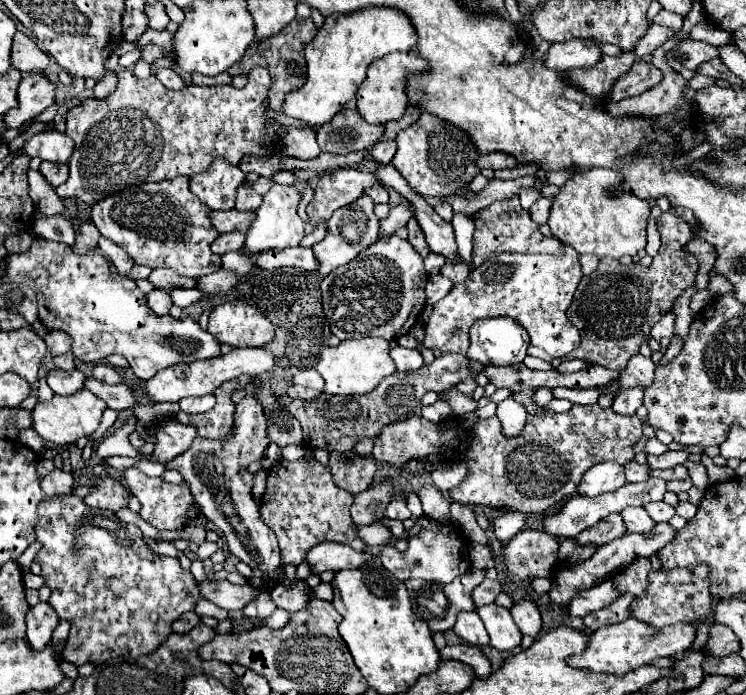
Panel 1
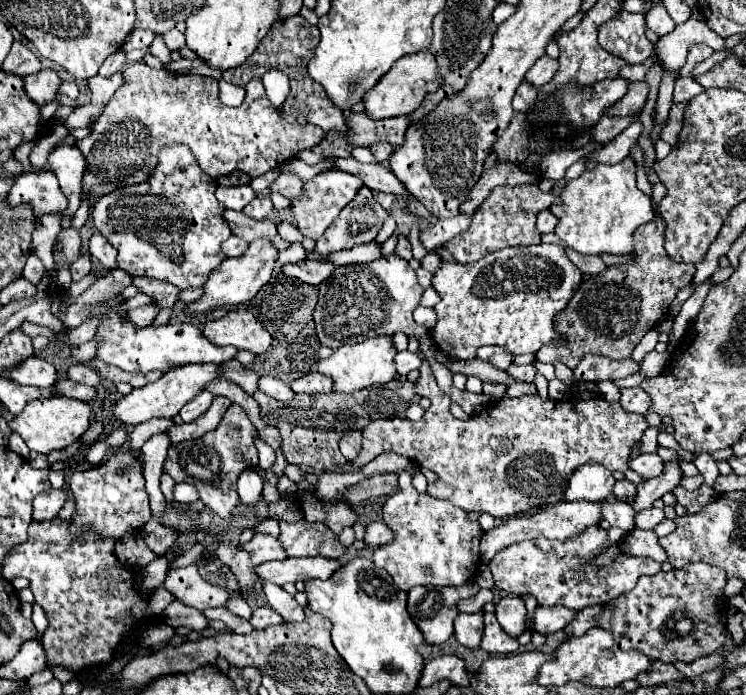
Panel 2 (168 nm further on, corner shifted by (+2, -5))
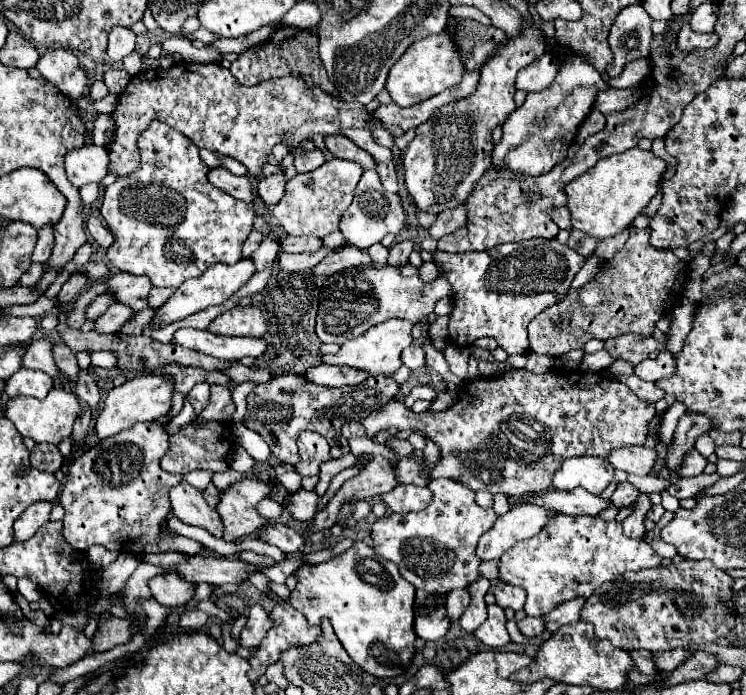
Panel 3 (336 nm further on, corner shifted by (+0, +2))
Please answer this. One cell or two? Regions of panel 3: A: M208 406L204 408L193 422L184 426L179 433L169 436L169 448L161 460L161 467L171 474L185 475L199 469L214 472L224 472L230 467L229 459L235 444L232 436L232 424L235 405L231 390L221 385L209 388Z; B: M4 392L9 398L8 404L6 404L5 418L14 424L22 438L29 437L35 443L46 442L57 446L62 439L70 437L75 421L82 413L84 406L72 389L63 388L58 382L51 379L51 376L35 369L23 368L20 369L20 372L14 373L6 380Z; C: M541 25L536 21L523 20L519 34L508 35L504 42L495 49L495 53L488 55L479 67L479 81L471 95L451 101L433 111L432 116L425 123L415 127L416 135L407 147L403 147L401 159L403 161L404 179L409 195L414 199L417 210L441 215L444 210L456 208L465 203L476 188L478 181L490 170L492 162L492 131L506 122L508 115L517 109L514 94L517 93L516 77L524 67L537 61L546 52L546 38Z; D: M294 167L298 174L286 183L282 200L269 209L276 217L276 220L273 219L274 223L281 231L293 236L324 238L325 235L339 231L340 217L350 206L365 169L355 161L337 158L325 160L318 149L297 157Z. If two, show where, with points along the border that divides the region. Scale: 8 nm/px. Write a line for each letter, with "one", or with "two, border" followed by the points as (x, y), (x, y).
A: two, border (230, 422), (227, 420), (207, 420), (199, 425), (192, 423)
B: two, border (57, 382), (42, 398), (21, 396), (9, 399)
C: one
D: two, border (325, 161), (312, 170), (298, 174)

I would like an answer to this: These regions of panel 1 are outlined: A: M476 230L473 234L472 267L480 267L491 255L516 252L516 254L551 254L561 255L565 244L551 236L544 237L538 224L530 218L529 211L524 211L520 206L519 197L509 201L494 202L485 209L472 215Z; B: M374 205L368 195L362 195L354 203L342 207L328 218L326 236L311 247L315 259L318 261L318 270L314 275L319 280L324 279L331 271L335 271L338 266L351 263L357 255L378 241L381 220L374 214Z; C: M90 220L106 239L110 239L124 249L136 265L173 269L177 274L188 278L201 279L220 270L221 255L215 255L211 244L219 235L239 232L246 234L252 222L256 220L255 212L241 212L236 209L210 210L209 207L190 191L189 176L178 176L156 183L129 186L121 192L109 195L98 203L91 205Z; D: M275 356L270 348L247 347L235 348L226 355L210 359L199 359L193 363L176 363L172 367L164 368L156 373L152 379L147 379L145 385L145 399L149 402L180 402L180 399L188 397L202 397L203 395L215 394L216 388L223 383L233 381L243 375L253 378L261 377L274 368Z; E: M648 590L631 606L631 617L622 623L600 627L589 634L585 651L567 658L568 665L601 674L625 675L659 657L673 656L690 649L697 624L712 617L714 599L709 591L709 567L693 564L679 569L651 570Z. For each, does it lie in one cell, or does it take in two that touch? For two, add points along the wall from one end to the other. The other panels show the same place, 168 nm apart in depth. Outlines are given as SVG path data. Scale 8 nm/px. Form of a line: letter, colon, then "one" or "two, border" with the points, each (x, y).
A: one
B: one
C: two, border (211, 210), (208, 217), (211, 225), (219, 234)
D: one
E: two, border (631, 616), (658, 628), (675, 622), (693, 622), (696, 624)

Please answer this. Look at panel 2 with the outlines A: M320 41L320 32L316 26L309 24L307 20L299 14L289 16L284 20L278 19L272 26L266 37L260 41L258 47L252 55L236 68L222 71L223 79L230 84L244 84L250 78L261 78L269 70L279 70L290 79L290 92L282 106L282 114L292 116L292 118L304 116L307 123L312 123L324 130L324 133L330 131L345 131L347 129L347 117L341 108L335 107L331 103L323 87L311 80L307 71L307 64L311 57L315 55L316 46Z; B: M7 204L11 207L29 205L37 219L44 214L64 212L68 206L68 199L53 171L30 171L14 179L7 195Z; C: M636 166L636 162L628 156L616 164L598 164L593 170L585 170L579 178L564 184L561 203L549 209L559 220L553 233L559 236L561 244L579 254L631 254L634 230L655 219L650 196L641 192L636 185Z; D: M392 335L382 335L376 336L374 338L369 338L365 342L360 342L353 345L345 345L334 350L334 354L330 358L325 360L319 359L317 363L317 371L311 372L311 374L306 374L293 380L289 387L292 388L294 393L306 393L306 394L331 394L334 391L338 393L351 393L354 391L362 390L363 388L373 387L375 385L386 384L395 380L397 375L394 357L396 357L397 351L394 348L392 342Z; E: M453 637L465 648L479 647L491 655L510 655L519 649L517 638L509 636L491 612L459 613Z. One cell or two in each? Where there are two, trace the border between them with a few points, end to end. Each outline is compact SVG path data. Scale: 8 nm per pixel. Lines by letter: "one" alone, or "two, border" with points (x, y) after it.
A: one
B: one
C: one
D: two, border (316, 371), (326, 375), (332, 382), (335, 390)
E: two, border (484, 612), (482, 616), (484, 627), (479, 647)

